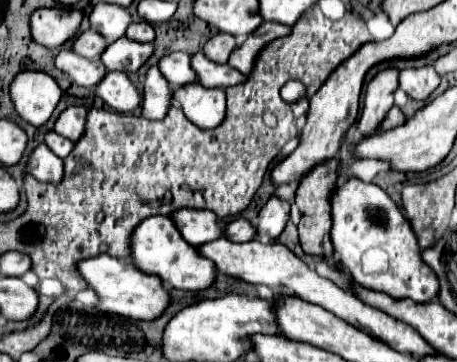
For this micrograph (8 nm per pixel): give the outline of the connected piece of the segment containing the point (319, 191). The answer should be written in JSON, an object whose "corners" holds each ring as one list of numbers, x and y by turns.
{"corners":[[328,159,324,163,318,163,312,171,308,171,300,187,296,191,296,205,302,211,302,221,298,225,300,233,300,245,302,251,308,255,324,255,332,257,332,241,330,241,330,229,332,229,332,219,330,219,330,197,336,191,336,159]]}

